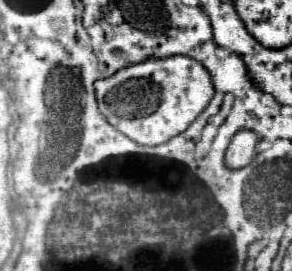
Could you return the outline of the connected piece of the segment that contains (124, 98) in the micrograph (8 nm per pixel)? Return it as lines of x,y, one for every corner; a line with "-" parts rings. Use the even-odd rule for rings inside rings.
170,56
166,60
150,58
96,82
100,112
114,128
144,146
158,146
182,134
206,110
212,96
212,76
200,62
188,56

